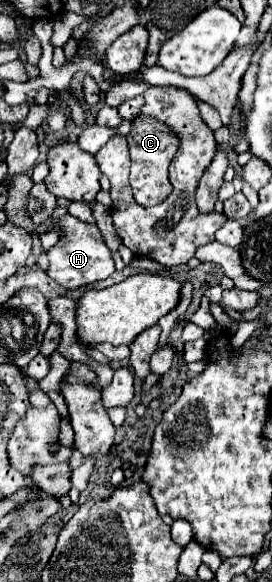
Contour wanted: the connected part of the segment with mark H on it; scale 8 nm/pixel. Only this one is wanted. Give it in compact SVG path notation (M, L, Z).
M66 214L60 222L60 228L64 228L64 236L60 236L60 242L48 250L48 276L62 284L66 290L80 288L98 280L104 280L114 274L114 260L110 256L108 246L104 244L100 230L94 224L86 224L70 214Z

